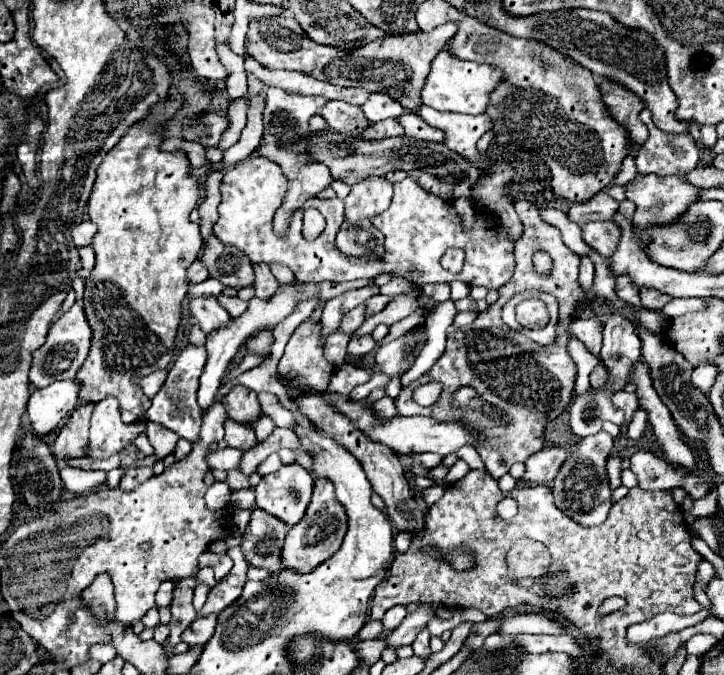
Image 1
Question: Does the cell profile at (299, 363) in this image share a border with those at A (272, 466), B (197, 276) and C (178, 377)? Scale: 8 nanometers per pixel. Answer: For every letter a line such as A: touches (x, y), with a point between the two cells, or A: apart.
A: apart
B: apart
C: apart

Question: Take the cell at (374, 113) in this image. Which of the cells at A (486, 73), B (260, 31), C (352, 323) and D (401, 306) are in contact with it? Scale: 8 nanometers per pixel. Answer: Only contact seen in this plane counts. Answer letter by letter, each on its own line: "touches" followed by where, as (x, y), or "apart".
A: apart
B: touches (391, 97)
C: apart
D: apart

